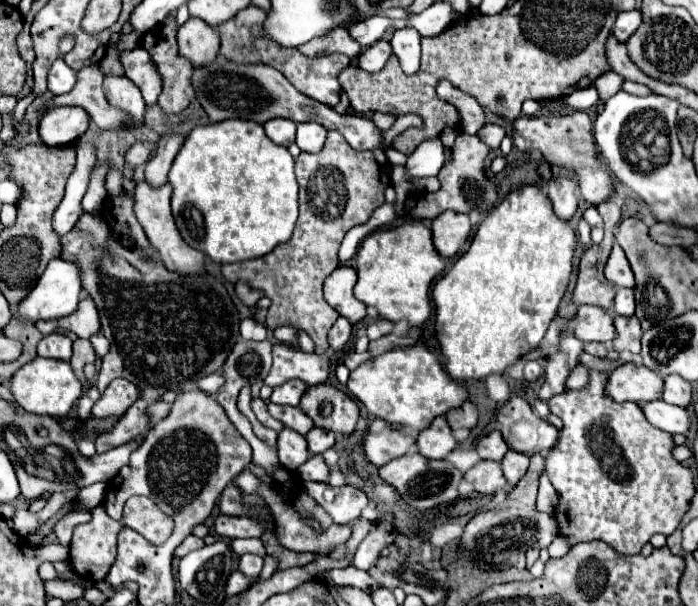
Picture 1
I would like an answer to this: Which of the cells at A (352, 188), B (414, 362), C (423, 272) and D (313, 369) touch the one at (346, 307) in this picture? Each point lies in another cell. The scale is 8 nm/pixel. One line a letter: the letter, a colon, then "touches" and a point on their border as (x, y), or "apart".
A: touches (324, 296)
B: apart
C: touches (353, 290)
D: apart

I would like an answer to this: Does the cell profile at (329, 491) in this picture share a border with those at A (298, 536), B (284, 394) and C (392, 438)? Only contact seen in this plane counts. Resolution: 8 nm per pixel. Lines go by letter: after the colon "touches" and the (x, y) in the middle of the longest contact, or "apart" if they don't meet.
A: touches (341, 524)
B: apart
C: apart

